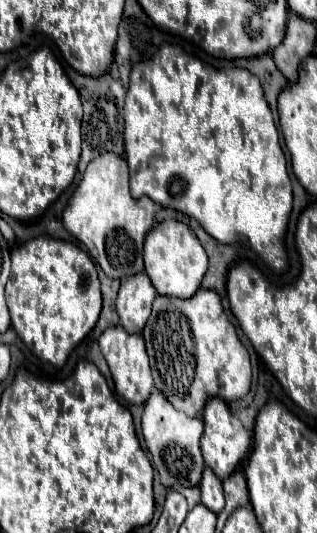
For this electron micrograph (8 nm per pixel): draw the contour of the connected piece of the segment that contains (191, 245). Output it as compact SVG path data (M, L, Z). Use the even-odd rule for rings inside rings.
M169 218L157 224L145 238L143 254L145 254L145 272L149 274L157 294L191 298L199 290L201 278L207 272L207 254L197 236L181 220Z

